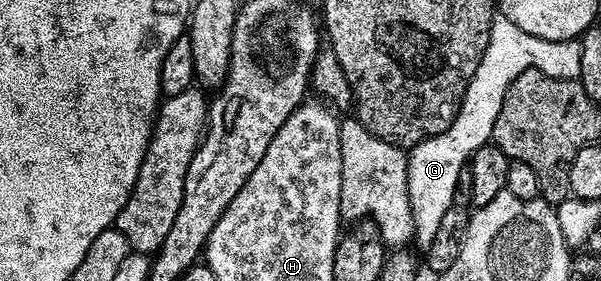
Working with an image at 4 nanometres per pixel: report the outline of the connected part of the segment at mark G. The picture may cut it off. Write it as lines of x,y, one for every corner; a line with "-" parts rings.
504,16
493,19
489,27
489,47
481,54
475,68
475,76
461,101
457,119
447,128
447,132
433,138
424,138
408,151
409,204
413,213
415,242
421,248
428,248
439,232
443,212
455,205
457,185
463,182
463,171
473,156
473,151
486,145
492,139
493,125
503,104
505,89
525,70
543,70
556,74
558,78
580,79
581,47
576,41
552,42
546,38
536,38
511,24

